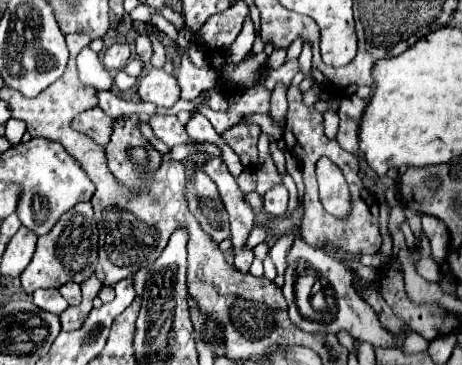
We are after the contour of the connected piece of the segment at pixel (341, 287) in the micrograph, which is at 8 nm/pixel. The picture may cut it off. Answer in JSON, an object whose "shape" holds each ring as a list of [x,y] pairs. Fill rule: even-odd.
{"shape":[[[300,234],[296,238],[292,250],[288,252],[288,270],[286,270],[284,278],[286,278],[286,284],[282,290],[284,290],[284,296],[288,300],[290,318],[300,330],[304,330],[304,332],[328,332],[328,334],[338,334],[340,330],[348,330],[352,334],[352,338],[358,342],[370,342],[372,346],[380,346],[380,348],[394,348],[396,346],[394,336],[380,326],[372,306],[368,306],[358,296],[358,292],[354,288],[354,280],[352,280],[354,272],[342,260],[332,256],[330,252],[316,250],[316,248],[308,246]],[[298,268],[304,268],[306,274],[316,276],[316,284],[314,284],[312,296],[308,300],[310,310],[300,310],[300,306],[298,306],[298,298],[296,298]]]}

